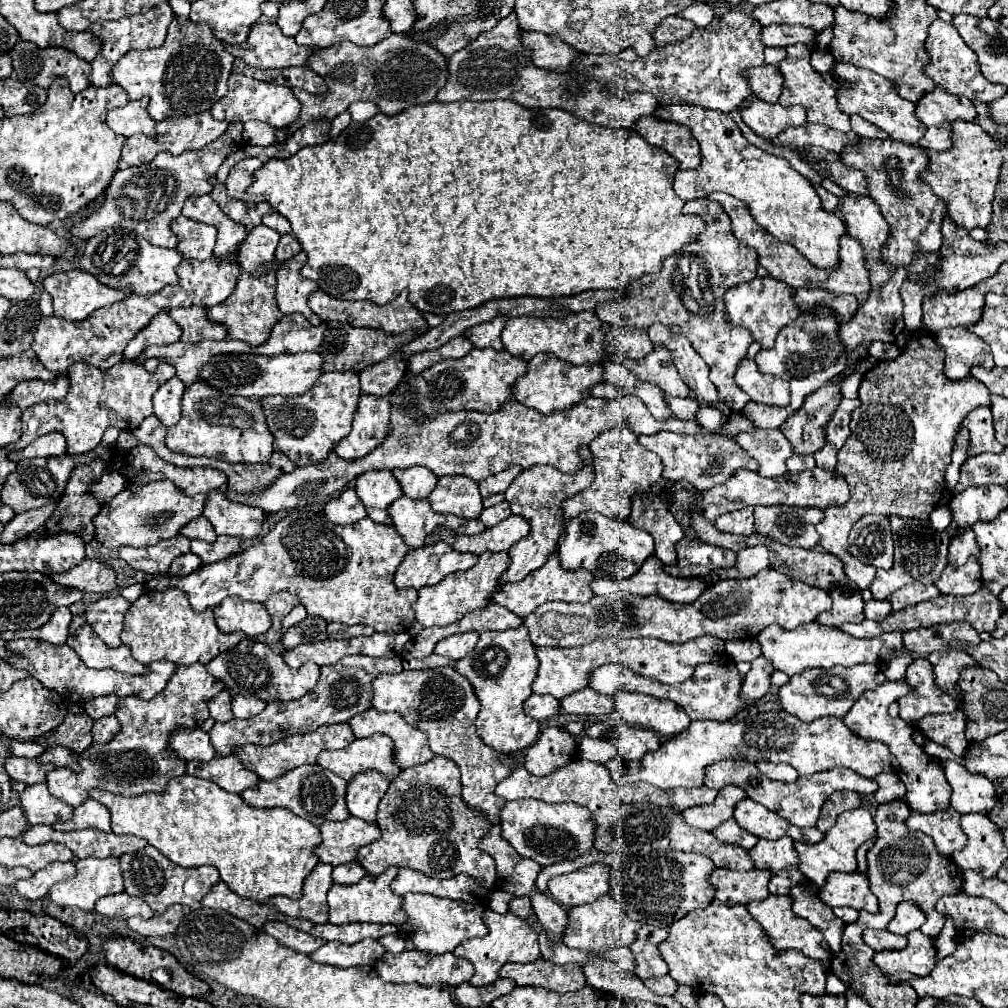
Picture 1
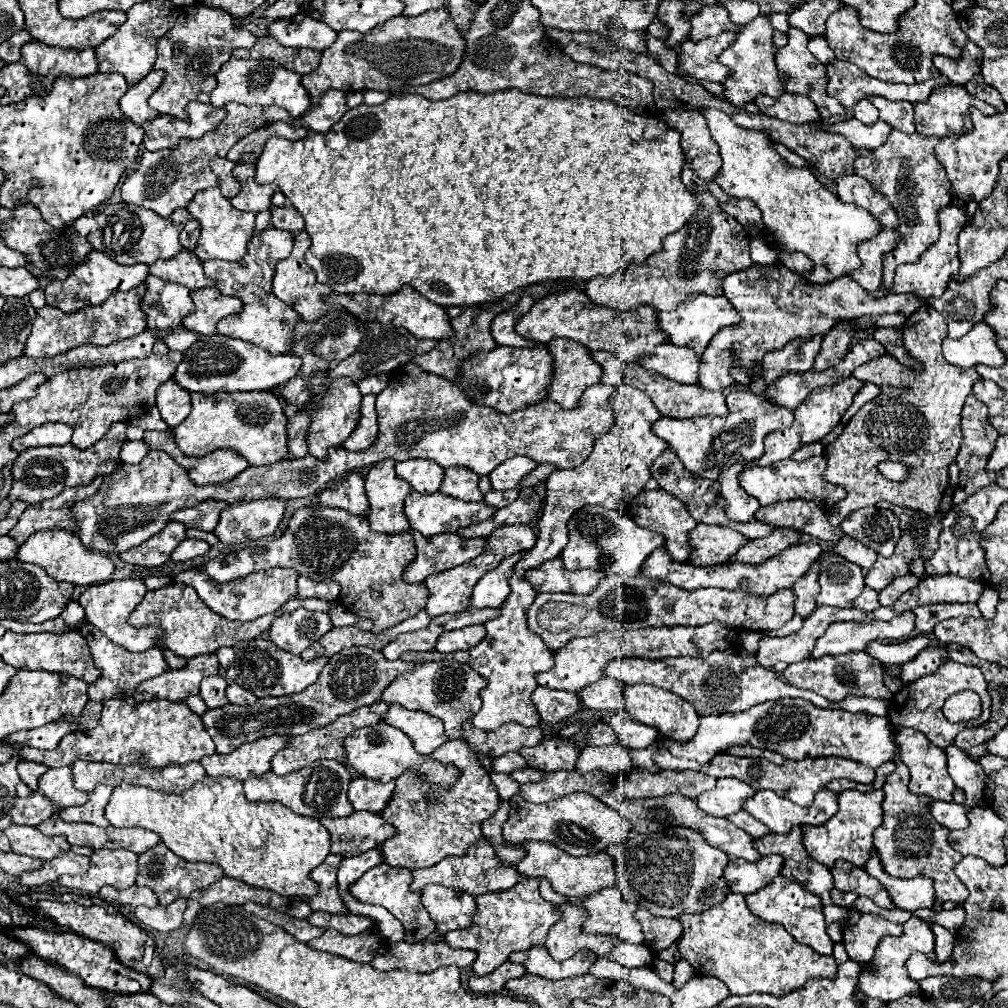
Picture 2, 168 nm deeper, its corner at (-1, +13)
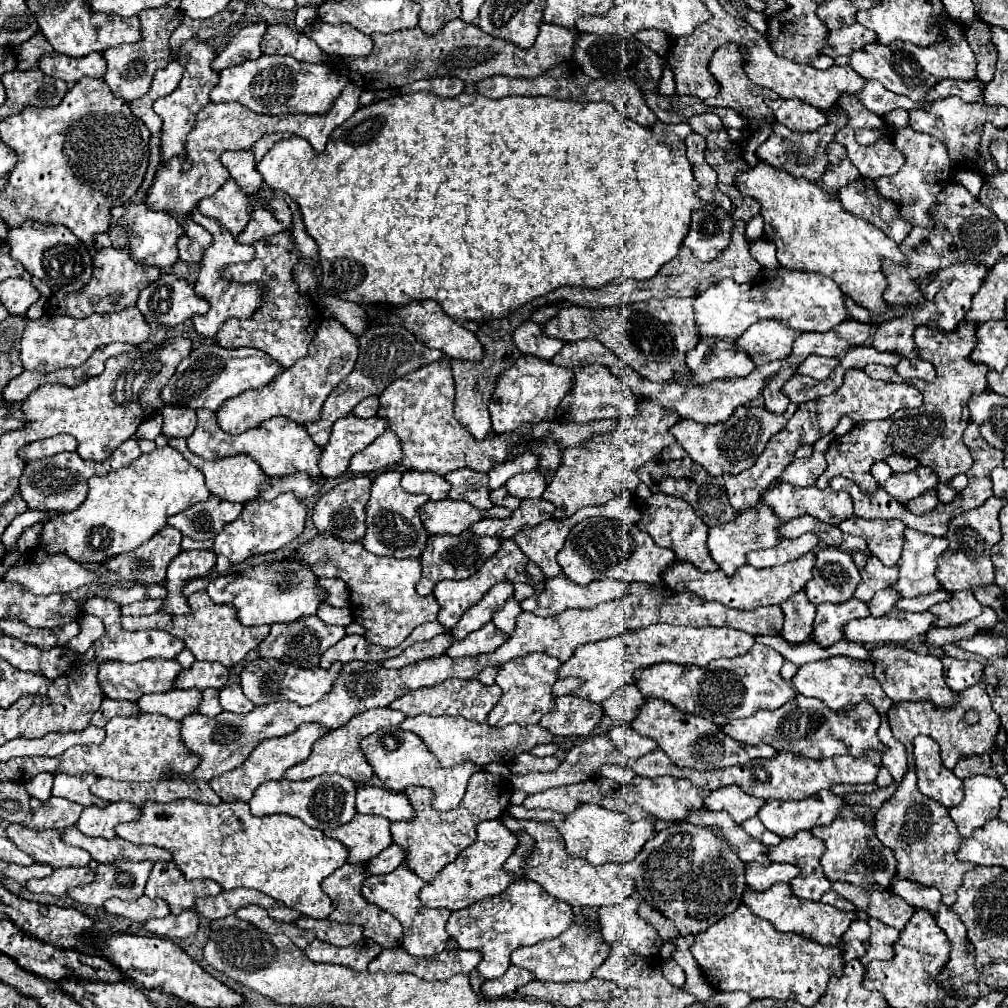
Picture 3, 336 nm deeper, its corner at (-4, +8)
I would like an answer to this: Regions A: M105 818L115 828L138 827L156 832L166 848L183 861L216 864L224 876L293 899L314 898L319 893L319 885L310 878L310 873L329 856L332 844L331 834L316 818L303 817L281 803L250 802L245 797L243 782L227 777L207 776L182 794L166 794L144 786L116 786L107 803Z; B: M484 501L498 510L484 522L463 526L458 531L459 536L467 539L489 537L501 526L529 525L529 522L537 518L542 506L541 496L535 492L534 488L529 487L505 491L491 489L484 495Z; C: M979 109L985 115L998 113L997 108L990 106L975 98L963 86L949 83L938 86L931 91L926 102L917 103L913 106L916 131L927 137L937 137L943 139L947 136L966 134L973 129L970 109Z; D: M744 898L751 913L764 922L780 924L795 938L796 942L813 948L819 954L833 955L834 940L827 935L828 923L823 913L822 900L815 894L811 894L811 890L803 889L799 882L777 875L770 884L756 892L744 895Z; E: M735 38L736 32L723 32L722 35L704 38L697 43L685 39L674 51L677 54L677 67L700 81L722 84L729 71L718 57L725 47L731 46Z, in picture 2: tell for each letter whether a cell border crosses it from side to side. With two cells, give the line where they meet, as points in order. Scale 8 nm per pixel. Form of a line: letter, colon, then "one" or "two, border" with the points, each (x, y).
A: one
B: two, border (518, 489), (516, 497), (510, 503), (498, 509)
C: one
D: one
E: one

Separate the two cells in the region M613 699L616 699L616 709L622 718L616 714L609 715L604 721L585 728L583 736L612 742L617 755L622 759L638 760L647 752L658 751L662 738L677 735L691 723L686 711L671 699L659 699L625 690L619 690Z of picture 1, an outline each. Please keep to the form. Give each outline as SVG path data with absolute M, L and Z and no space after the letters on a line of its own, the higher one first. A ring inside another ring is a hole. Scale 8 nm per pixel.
M619 690L613 697L616 709L628 725L657 732L662 738L674 736L691 723L686 711L671 699Z
M616 714L590 725L583 732L583 736L588 738L612 742L617 755L627 760L638 760L647 752L658 751L662 742L662 737L657 732L628 725Z

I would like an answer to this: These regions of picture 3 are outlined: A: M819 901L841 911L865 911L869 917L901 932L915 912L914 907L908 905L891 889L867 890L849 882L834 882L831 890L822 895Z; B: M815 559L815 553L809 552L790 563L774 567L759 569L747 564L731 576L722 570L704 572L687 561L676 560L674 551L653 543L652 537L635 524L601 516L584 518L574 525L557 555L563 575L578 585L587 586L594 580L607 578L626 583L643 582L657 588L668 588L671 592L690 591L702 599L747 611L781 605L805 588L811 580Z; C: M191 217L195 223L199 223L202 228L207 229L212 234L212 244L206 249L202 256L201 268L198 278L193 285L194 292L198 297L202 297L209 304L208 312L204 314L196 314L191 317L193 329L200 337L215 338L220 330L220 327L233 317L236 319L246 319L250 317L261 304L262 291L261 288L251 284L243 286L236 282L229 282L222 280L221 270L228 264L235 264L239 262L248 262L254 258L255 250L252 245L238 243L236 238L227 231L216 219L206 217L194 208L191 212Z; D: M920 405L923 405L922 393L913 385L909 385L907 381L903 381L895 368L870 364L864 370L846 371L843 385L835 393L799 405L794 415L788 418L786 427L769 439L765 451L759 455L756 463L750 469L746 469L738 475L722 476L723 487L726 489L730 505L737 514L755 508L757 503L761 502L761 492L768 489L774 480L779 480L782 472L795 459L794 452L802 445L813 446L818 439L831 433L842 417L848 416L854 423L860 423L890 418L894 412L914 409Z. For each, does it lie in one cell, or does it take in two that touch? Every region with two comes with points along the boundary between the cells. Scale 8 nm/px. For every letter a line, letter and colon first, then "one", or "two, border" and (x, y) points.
A: two, border (831, 889), (833, 888), (843, 897), (847, 898), (856, 909)
B: two, border (675, 560), (661, 574), (663, 582), (667, 587)
C: one
D: two, border (863, 371), (874, 378), (903, 381)

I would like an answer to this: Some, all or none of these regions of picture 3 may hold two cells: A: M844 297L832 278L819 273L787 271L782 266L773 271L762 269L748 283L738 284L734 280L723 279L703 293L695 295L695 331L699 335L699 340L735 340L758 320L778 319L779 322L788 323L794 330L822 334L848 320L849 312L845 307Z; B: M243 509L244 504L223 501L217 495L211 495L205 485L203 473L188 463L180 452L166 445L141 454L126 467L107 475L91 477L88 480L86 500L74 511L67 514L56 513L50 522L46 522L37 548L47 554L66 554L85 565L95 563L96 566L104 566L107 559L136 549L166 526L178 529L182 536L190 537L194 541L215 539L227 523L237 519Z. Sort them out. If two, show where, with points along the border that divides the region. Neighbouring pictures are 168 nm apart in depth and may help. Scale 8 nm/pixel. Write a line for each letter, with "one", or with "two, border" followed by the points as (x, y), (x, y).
A: one
B: two, border (210, 494), (205, 500), (196, 502), (188, 508), (172, 514), (167, 519), (167, 525)

